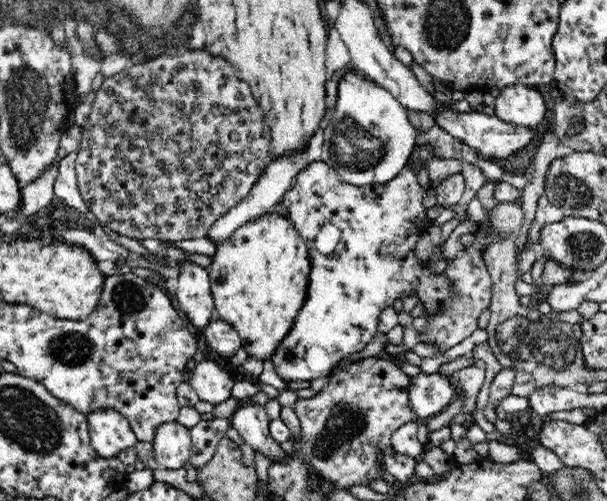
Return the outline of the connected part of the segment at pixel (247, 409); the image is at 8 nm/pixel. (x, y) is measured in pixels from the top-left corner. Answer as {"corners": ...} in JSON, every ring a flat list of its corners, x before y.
{"corners":[[238,397,239,406,230,416,232,427,248,445,269,457,271,463,284,460,287,446,277,443,270,437,269,417,265,407,249,402,249,397]]}

